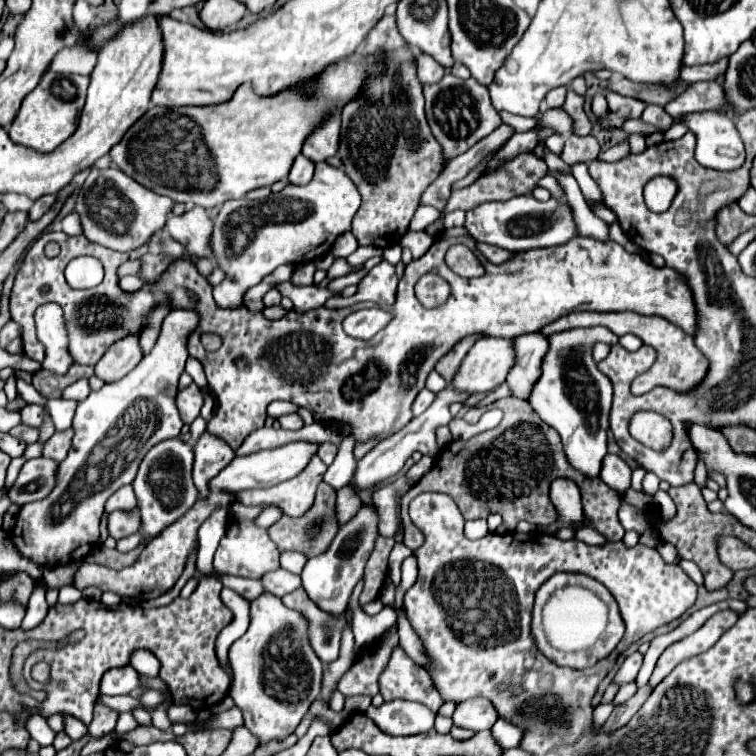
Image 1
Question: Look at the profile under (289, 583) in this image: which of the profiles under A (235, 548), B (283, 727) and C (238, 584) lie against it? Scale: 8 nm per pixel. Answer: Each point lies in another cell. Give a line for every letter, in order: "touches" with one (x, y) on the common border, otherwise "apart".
A: touches (269, 571)
B: touches (273, 594)
C: touches (261, 584)

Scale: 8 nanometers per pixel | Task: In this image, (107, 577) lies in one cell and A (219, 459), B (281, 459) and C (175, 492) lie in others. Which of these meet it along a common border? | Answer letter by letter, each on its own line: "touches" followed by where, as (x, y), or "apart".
A: touches (204, 497)
B: touches (223, 491)
C: touches (168, 525)

